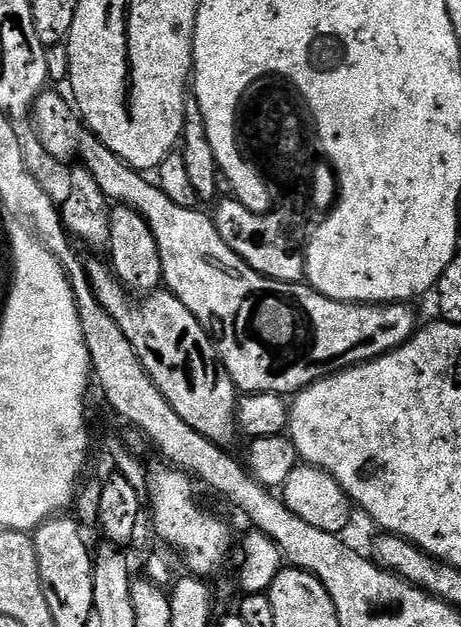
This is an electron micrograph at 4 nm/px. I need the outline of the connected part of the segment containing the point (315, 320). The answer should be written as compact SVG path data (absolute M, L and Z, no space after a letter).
M44 91L34 101L32 110L32 124L35 132L38 133L40 143L44 145L44 149L48 154L55 157L59 163L65 161L74 161L78 157L77 164L81 168L86 169L92 175L92 179L96 179L96 185L100 187L100 191L114 203L121 203L127 209L135 209L137 213L148 223L148 227L152 231L152 235L158 244L160 251L160 263L162 264L162 280L165 288L169 292L176 295L176 299L180 299L180 303L184 303L184 307L188 307L188 311L192 311L192 315L196 315L198 322L206 328L206 332L214 339L214 344L218 350L218 359L222 362L222 366L226 368L226 374L233 379L235 389L243 394L247 393L276 393L279 395L293 395L299 393L301 389L307 389L312 383L316 383L325 377L331 377L333 373L339 373L341 369L350 369L354 365L362 365L366 361L371 361L377 357L383 357L385 353L390 353L393 349L398 349L408 340L408 338L416 332L416 324L414 325L414 313L410 310L411 306L406 303L391 303L389 305L359 305L353 301L337 301L336 299L328 299L324 295L320 295L315 289L310 288L309 284L299 283L293 285L287 281L273 281L267 277L261 277L256 271L252 271L252 267L248 267L248 263L244 263L244 259L240 259L240 255L236 255L236 251L232 251L232 247L228 247L228 243L224 243L224 239L220 239L220 231L216 231L213 220L209 216L206 217L201 213L201 208L177 206L168 199L168 195L159 188L153 180L145 181L143 174L139 170L133 169L131 165L126 165L112 152L108 147L104 147L104 143L100 143L100 139L86 128L81 117L78 116L75 106L69 100L66 101L58 93L50 93Z

